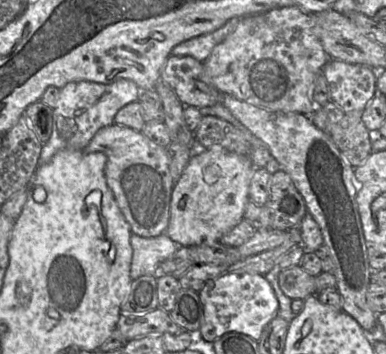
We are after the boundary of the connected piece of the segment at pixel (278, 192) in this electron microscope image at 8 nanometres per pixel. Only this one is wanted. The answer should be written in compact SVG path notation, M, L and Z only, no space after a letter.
M284 171L272 173L269 196L265 203L271 213L271 227L289 230L298 227L307 213L305 201L291 177Z

